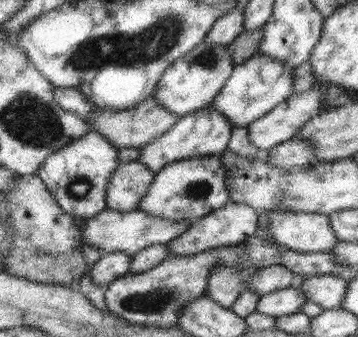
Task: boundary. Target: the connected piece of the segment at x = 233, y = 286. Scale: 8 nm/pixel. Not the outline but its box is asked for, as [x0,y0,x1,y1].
[207,266,245,309]

